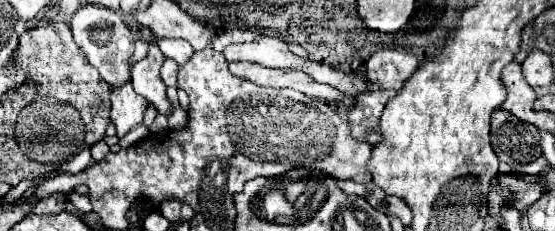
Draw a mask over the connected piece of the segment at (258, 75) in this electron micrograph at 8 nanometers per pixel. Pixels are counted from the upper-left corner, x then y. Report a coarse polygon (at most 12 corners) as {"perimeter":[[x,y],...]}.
{"perimeter":[[232,62],[230,72],[258,86],[292,88],[342,102],[344,94],[298,70]]}

